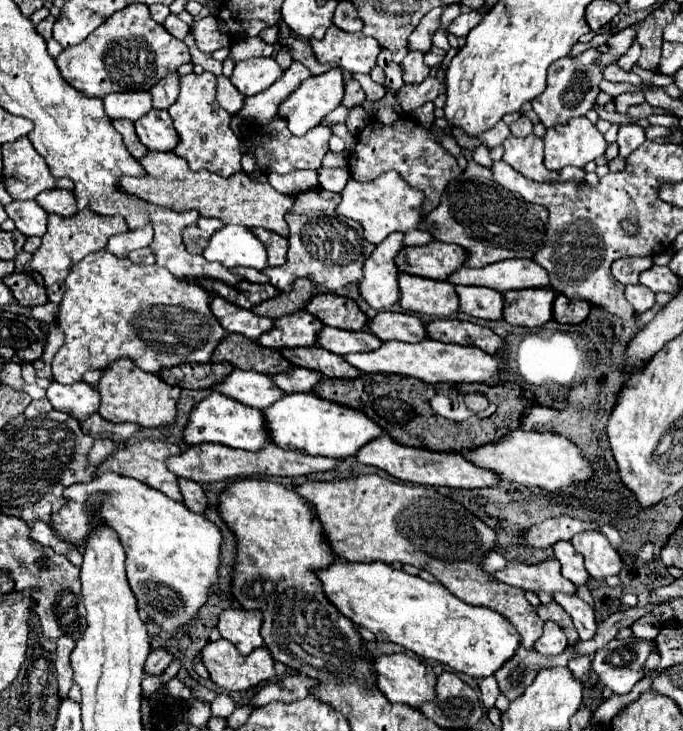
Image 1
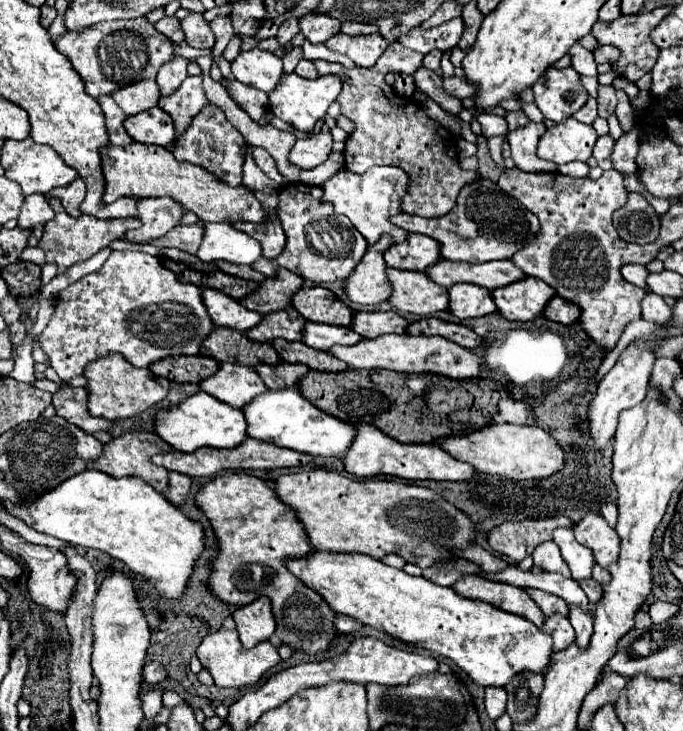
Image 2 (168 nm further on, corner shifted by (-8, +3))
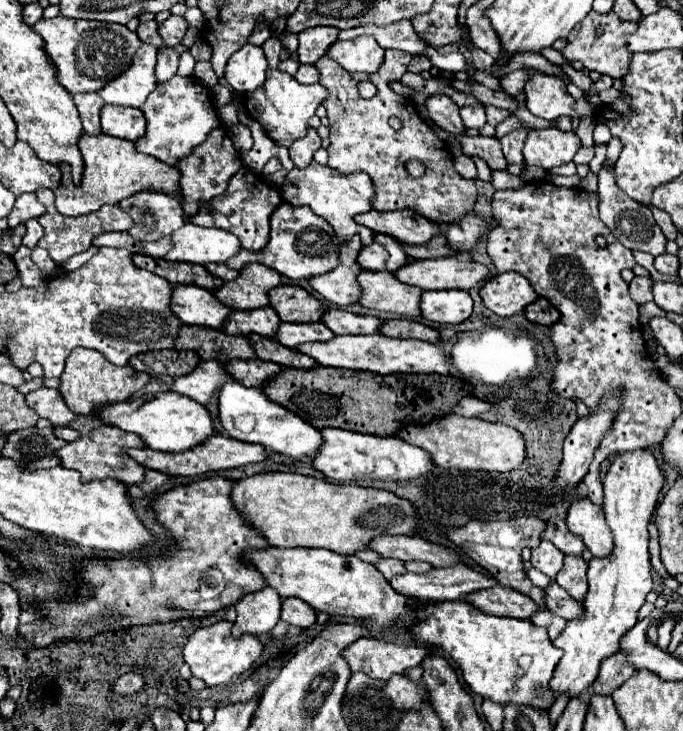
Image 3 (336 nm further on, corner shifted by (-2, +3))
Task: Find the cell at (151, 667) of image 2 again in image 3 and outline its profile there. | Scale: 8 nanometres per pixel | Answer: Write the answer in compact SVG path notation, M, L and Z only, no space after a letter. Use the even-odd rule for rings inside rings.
M126 673L114 681L112 691L120 693L120 695L132 695L132 693L140 691L142 687L144 687L144 677L136 675L136 673Z

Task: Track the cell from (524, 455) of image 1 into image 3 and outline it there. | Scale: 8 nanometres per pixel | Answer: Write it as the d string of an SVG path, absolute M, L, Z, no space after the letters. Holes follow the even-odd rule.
M446 413L442 417L436 417L428 425L406 425L396 433L396 437L428 451L434 465L444 469L508 473L516 469L526 457L524 439L512 427L506 427L502 423L482 421L476 417L462 417L456 413Z

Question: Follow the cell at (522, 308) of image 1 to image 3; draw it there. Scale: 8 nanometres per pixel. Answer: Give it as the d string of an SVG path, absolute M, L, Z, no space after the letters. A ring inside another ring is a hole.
M498 273L480 287L482 303L500 317L522 313L526 305L538 299L530 281L520 273Z

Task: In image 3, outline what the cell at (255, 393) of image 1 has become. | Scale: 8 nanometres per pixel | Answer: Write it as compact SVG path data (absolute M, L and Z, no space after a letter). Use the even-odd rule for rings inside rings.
M200 361L192 373L176 377L170 391L206 405L218 391L218 385L224 385L224 381L230 381L230 377L218 361Z

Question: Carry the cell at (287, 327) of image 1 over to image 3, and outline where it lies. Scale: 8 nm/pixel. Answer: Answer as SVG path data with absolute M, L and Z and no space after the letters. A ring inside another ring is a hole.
M260 307L252 311L232 311L228 319L222 325L224 333L240 333L240 335L250 335L258 333L264 337L274 337L276 325L280 323L280 317L272 313L272 307Z

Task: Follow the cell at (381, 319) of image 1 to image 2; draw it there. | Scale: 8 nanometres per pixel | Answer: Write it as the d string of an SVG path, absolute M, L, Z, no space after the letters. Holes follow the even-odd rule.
M374 311L374 313L356 313L352 329L366 339L376 339L386 333L406 333L410 321L398 315L396 311Z

